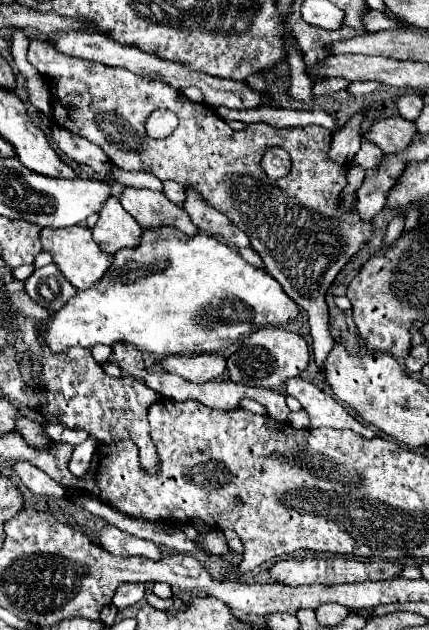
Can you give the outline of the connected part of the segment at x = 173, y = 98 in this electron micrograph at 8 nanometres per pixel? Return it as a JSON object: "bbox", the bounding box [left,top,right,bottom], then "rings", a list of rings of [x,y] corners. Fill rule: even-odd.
{"bbox":[27,36,371,368],"rings":[[[45,36],[31,38],[27,60],[47,78],[51,86],[51,108],[55,122],[89,142],[97,144],[121,170],[127,172],[153,172],[161,182],[175,180],[181,186],[191,186],[201,194],[205,202],[211,202],[217,210],[227,214],[231,222],[243,230],[253,250],[263,258],[267,272],[283,286],[285,294],[309,314],[309,326],[313,336],[313,356],[321,368],[327,352],[333,348],[333,336],[329,334],[329,312],[325,304],[325,292],[339,274],[339,270],[349,262],[349,258],[359,250],[363,242],[371,238],[371,222],[361,222],[357,210],[345,214],[337,208],[339,194],[345,186],[347,168],[329,162],[327,150],[331,146],[331,132],[321,126],[295,126],[295,128],[275,128],[267,124],[249,124],[245,130],[235,132],[223,118],[211,112],[209,106],[191,102],[183,92],[155,82],[143,76],[137,76],[125,68],[109,68],[99,62],[71,58],[59,54]],[[169,108],[175,110],[179,126],[175,132],[163,140],[155,140],[145,134],[145,120],[151,110]],[[281,146],[291,156],[291,170],[287,176],[273,180],[261,168],[261,158],[265,148]]]}

